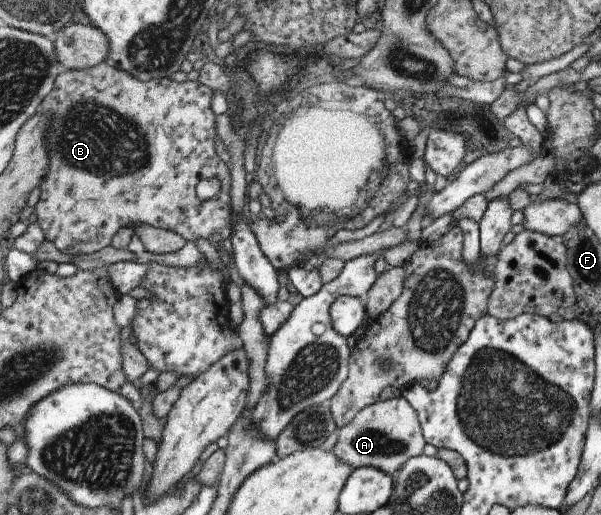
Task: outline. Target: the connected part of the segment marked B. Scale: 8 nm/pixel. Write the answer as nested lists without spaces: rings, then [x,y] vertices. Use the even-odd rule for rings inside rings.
[[[107,61],[97,64],[89,69],[70,69],[59,74],[55,80],[54,88],[44,97],[40,106],[40,111],[50,113],[53,124],[49,125],[47,135],[47,147],[49,148],[50,168],[49,174],[41,184],[42,193],[35,205],[35,213],[38,224],[42,227],[45,240],[52,242],[60,252],[64,254],[94,254],[106,246],[110,246],[112,237],[122,228],[130,225],[136,226],[149,224],[161,229],[177,232],[187,241],[194,241],[196,238],[206,238],[214,245],[228,242],[231,236],[231,226],[229,225],[231,216],[230,206],[230,165],[227,160],[222,160],[218,155],[218,150],[214,148],[214,138],[216,138],[215,114],[210,109],[210,101],[213,90],[202,84],[200,81],[185,81],[178,83],[174,80],[158,79],[153,81],[143,81],[132,76],[124,69],[110,66]],[[204,179],[218,179],[221,187],[215,197],[201,199],[197,195],[197,184]]]

